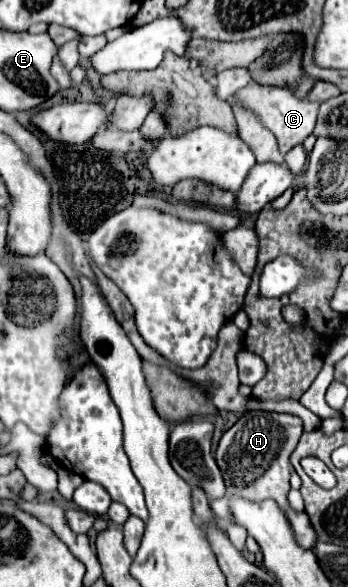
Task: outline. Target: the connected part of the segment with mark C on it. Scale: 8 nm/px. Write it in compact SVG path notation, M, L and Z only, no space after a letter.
M250 83L244 89L238 89L230 103L240 103L240 107L252 111L256 117L260 117L260 123L268 127L274 137L278 139L278 147L282 153L288 153L292 147L300 145L316 125L316 115L320 103L312 103L308 99L298 99L292 95L290 89L280 89L280 87L264 87L258 83Z

